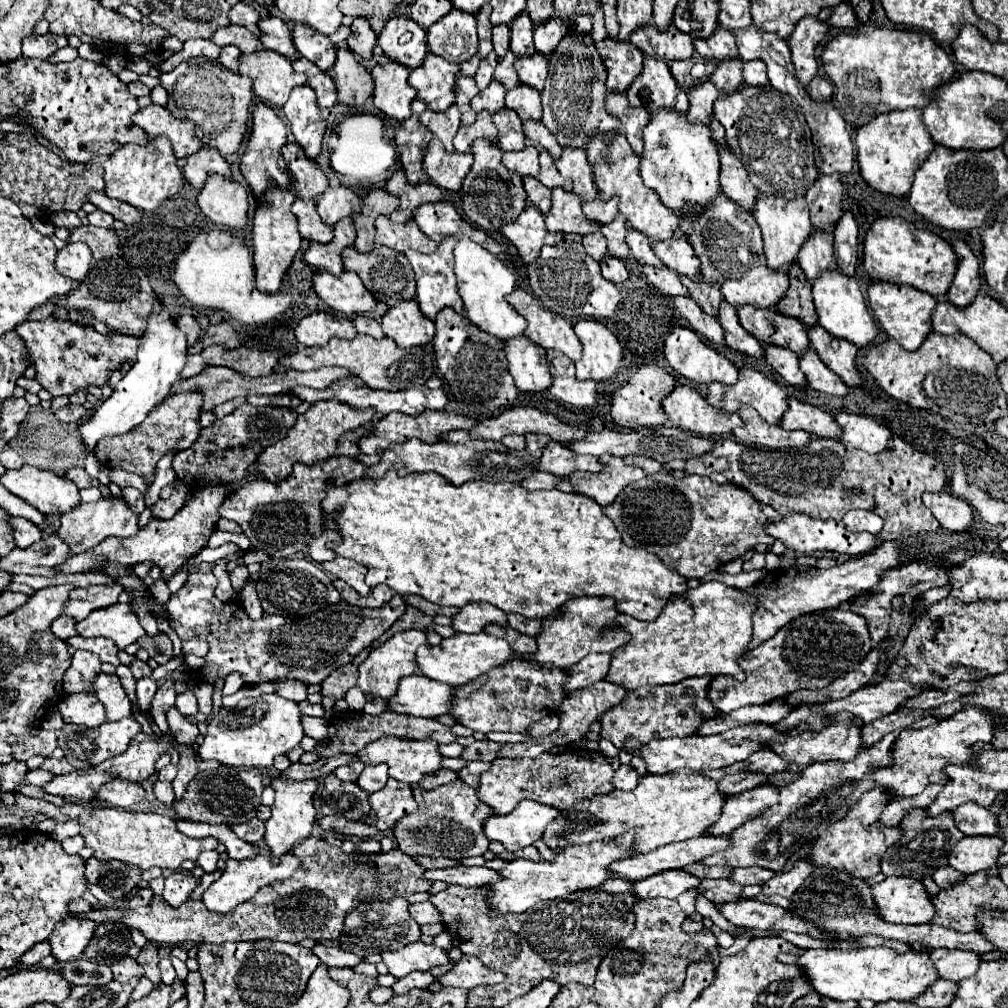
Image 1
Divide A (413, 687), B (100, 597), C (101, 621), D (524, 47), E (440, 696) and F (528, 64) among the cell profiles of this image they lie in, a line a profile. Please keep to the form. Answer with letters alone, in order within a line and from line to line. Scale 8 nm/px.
A E
B
C
D
F

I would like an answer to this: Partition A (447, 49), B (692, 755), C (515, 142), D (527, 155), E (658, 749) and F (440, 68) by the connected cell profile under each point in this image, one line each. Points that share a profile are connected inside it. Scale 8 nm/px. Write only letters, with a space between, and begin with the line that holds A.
A
B E
C
D
F

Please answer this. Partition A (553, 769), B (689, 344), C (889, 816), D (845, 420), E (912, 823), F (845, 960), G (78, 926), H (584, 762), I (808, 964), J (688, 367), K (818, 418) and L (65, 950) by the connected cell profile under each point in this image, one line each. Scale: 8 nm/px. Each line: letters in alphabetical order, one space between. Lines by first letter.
A H
B J
C
D
E
F I
G L
K

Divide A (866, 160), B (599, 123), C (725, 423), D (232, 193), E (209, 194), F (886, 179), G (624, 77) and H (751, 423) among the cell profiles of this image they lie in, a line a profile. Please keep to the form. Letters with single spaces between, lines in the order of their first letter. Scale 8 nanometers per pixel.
A F
B
C
D E
G
H

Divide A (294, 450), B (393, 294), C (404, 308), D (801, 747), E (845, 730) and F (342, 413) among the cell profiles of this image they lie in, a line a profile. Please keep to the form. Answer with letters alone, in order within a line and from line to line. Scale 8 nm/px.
A F
B
C
D E

